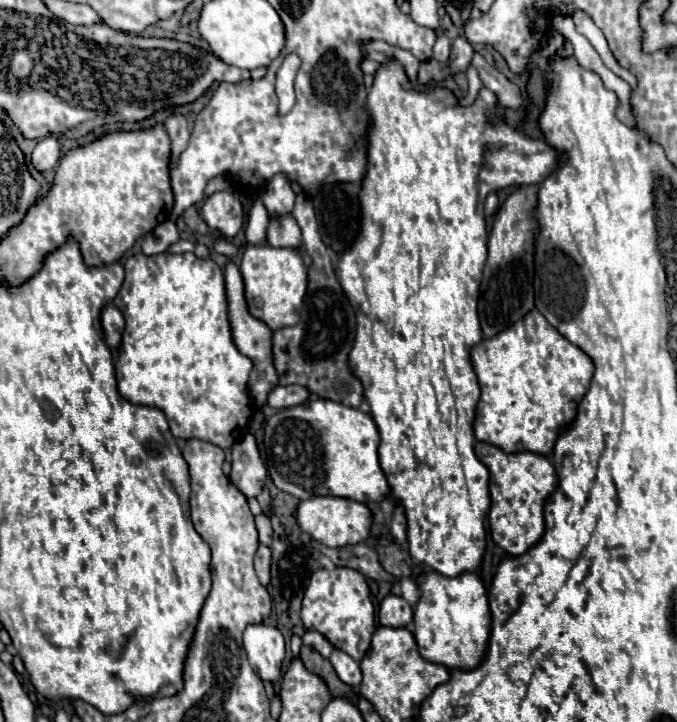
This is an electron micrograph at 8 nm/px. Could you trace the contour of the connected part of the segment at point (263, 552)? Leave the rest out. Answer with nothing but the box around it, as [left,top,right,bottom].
[255,546,271,586]

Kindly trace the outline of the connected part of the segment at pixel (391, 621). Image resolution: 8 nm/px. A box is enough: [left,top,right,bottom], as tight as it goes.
[379,594,413,628]

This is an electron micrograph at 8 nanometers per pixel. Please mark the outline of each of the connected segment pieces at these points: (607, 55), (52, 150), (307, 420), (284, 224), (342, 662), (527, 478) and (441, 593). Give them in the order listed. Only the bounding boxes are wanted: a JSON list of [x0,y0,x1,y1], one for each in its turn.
[[573,12,637,90],[31,136,61,172],[257,400,389,502],[267,214,303,250],[331,650,361,686],[475,442,559,556],[413,570,491,670]]

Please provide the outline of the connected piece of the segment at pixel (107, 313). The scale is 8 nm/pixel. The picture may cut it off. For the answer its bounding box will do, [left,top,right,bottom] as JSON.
[101,304,125,350]

